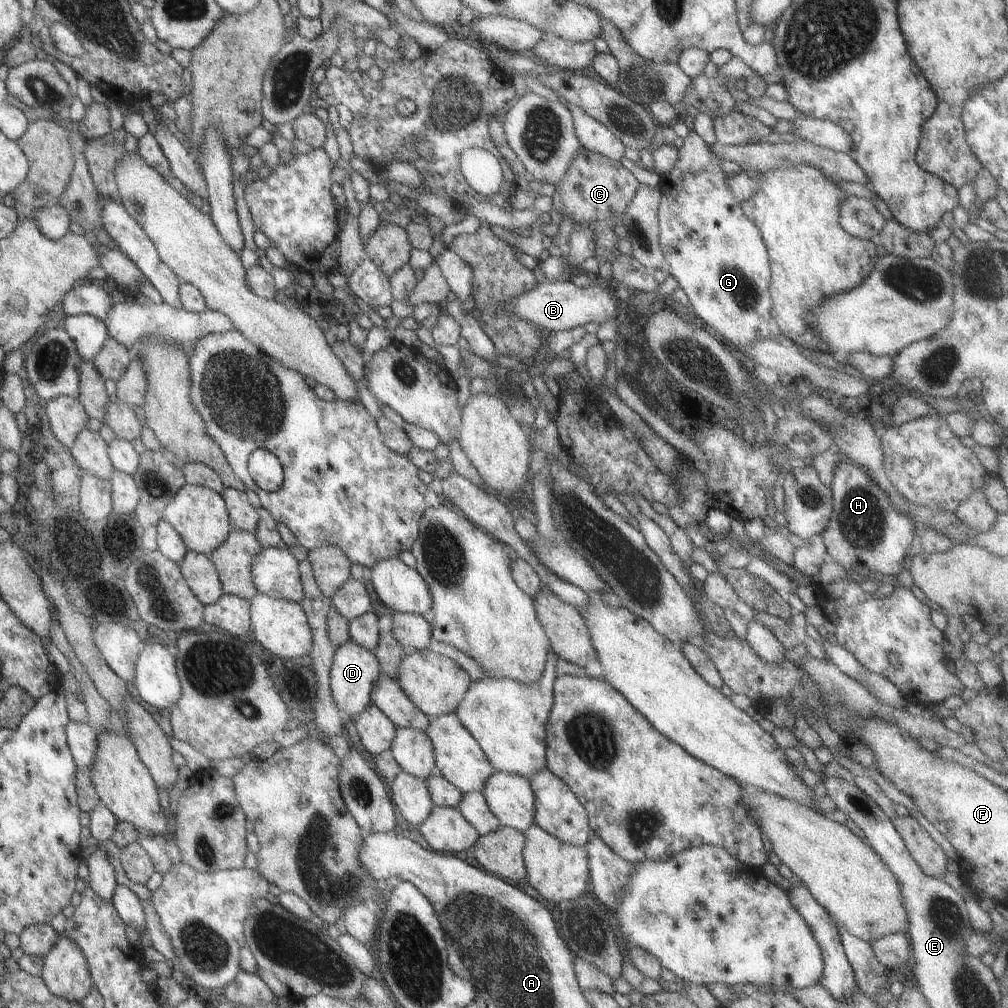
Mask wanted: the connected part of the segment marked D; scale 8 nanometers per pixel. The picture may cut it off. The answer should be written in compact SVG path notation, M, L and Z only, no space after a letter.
M348 640L348 642L336 649L329 673L329 682L332 699L346 719L356 717L360 712L364 711L364 708L371 704L372 698L370 694L377 678L380 676L380 664L377 657L368 648Z

